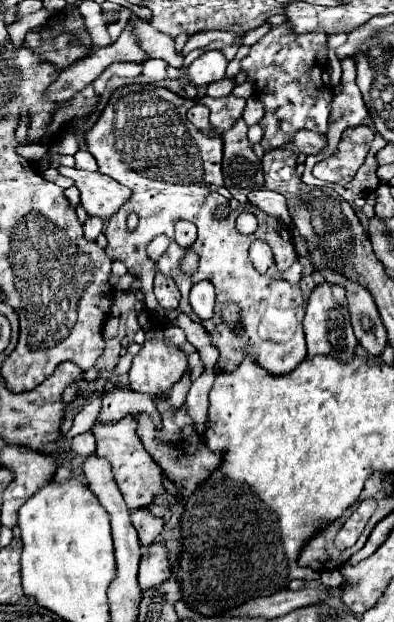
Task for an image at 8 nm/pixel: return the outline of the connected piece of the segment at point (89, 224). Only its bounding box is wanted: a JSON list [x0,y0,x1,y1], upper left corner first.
[84,217,104,241]

